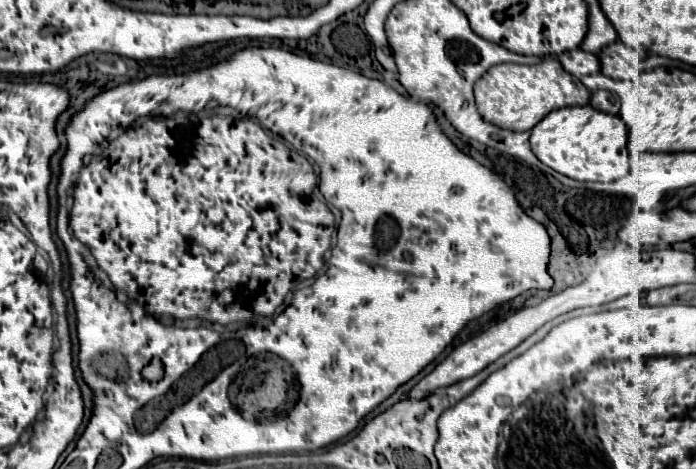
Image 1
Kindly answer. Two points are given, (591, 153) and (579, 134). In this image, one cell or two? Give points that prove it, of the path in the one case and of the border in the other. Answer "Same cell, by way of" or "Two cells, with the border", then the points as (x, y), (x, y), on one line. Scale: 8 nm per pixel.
Same cell, by way of (586, 143)

